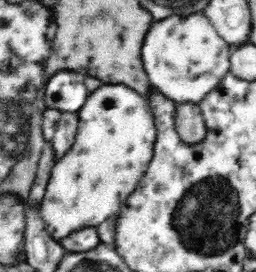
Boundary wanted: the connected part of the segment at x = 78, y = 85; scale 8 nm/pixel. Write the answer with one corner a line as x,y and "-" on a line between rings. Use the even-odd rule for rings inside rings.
77,71
56,72
46,84
44,104
47,109
63,112
78,112
88,98
85,77

